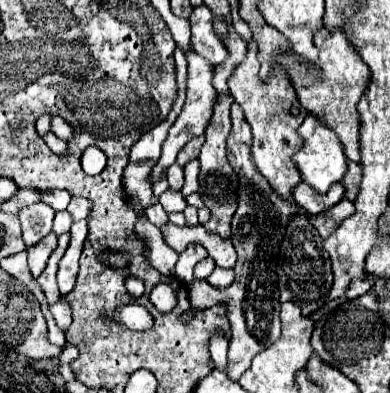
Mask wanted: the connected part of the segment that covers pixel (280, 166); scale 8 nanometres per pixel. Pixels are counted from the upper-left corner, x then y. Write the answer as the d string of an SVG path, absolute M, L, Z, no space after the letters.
M249 42L247 48L247 60L241 66L237 66L235 74L229 78L229 92L235 98L235 102L243 108L245 120L253 130L251 150L255 166L267 178L277 196L281 196L287 202L293 202L293 186L301 182L301 172L297 170L297 166L293 166L293 154L297 154L297 150L301 148L301 136L297 134L297 128L305 120L307 110L301 106L285 70L275 70L267 80L261 80L257 76L257 44Z

